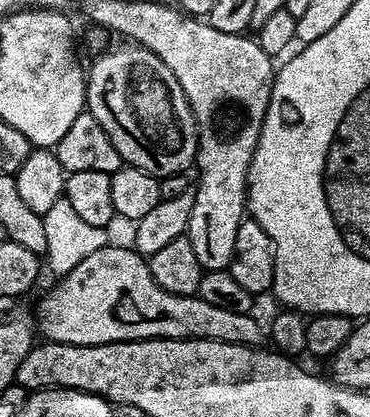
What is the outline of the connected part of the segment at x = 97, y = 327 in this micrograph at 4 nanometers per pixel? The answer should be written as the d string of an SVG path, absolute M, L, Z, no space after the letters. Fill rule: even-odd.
M109 244L91 253L73 271L61 277L56 282L57 286L41 300L40 307L34 310L34 322L47 341L93 346L111 342L139 342L141 338L209 338L239 346L261 345L260 337L263 334L265 337L266 330L255 322L252 314L214 308L214 304L206 304L206 300L198 296L172 294L163 290L154 280L152 267L145 255L137 254L135 249L125 246Z

